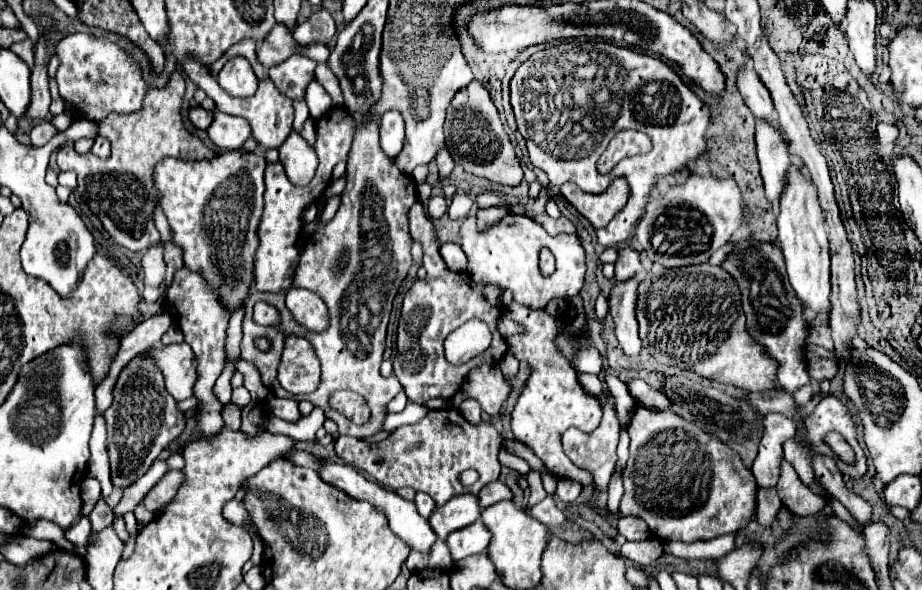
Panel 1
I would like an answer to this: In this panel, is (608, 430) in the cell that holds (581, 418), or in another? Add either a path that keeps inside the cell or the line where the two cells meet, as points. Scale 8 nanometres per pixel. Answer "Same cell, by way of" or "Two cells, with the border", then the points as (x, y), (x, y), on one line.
Two cells, with the border (592, 484), (591, 472), (575, 465), (567, 457), (563, 449), (562, 436), (570, 428), (580, 429), (583, 433), (595, 431), (601, 424), (602, 408)

